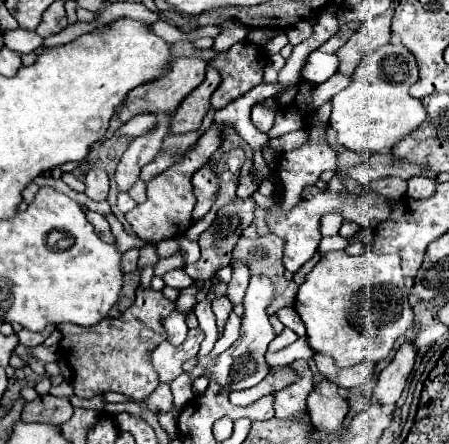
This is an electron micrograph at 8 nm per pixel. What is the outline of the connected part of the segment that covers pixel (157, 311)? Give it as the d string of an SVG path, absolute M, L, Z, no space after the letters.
M137 288L137 298L119 318L105 318L97 326L83 328L75 324L59 324L63 334L61 348L73 368L75 394L93 398L105 392L121 392L133 400L143 400L159 386L159 374L151 364L151 352L167 338L161 320L171 314L175 304L161 292L151 288Z

